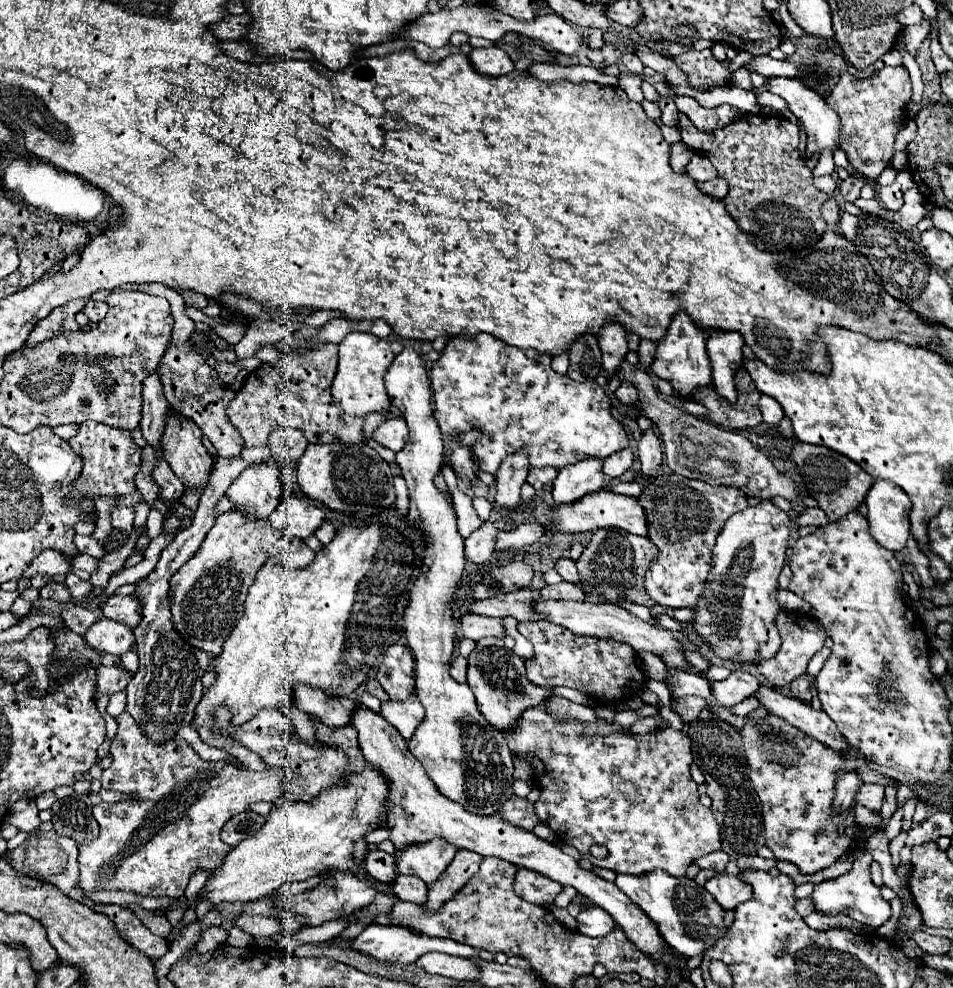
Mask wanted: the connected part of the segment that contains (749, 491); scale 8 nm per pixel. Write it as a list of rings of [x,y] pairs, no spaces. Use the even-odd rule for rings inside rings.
[[[627,359],[621,361],[617,373],[621,381],[629,381],[639,389],[639,405],[643,413],[659,427],[659,433],[663,437],[665,447],[665,461],[671,467],[673,473],[689,477],[689,479],[701,479],[709,485],[731,485],[741,489],[745,495],[761,497],[761,499],[773,499],[783,497],[787,501],[797,501],[801,497],[801,491],[797,483],[775,469],[771,459],[757,449],[747,437],[721,429],[717,425],[711,425],[709,421],[689,415],[681,411],[679,407],[671,405],[661,397],[661,393],[653,385],[653,377],[649,371],[627,363]]]

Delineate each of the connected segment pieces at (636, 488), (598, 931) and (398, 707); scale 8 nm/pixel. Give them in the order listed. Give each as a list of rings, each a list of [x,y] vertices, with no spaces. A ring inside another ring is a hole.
[[[617,483],[615,487],[609,485],[607,489],[615,491],[615,493],[621,493],[621,495],[635,495],[637,497],[643,491],[643,485],[639,485],[639,483]]]
[[[589,905],[585,911],[581,911],[577,915],[577,923],[579,933],[589,937],[603,937],[611,933],[611,929],[615,929],[615,921],[611,919],[611,915],[597,905]]]
[[[415,691],[409,693],[409,697],[405,701],[397,701],[397,699],[387,699],[381,703],[381,715],[409,741],[413,731],[417,727],[409,727],[409,705],[421,705],[419,699],[415,697]]]

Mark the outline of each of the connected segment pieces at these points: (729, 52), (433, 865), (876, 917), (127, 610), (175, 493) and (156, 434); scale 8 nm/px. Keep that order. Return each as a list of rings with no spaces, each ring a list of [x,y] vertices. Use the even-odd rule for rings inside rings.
[[[714,42],[717,46],[712,46],[711,50],[716,59],[719,59],[719,61],[726,61],[726,60],[732,60],[737,52],[738,49],[736,49],[733,46],[729,46],[727,43],[723,42]],[[726,45],[726,46],[723,46]]]
[[[433,839],[427,843],[415,843],[407,849],[395,853],[397,869],[401,875],[415,875],[431,885],[453,861],[457,847],[443,839]]]
[[[861,849],[861,851],[857,851],[855,865],[849,873],[815,885],[815,891],[811,895],[811,899],[815,901],[815,909],[821,913],[847,913],[849,917],[857,919],[859,923],[879,929],[891,917],[891,905],[881,897],[879,887],[873,885],[873,881],[871,881],[871,873],[869,873],[871,863],[873,863],[873,857],[865,849]]]
[[[113,595],[103,603],[103,613],[113,621],[123,621],[131,629],[139,623],[139,599],[135,595]]]
[[[157,453],[157,457],[159,457],[159,467],[153,471],[153,479],[161,487],[159,497],[165,501],[177,501],[181,497],[181,493],[185,491],[185,485],[181,483],[181,479],[173,473],[173,469],[163,459],[163,453]]]
[[[153,371],[143,381],[143,419],[141,419],[141,431],[143,437],[149,441],[149,445],[157,447],[161,451],[161,433],[165,427],[165,413],[169,405],[163,395],[163,383],[159,371]]]

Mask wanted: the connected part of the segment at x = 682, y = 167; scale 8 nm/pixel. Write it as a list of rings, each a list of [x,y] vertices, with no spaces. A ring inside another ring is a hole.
[[[682,141],[670,146],[670,164],[677,173],[686,172],[686,166],[693,155],[692,149]]]

